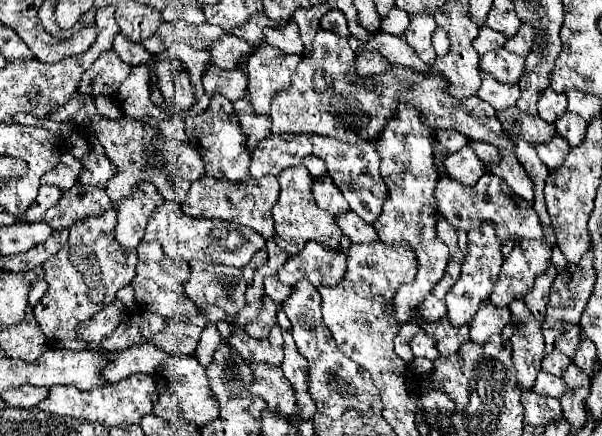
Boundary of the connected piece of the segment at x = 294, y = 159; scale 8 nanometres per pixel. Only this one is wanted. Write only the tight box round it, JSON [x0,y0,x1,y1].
[250,133,388,224]

